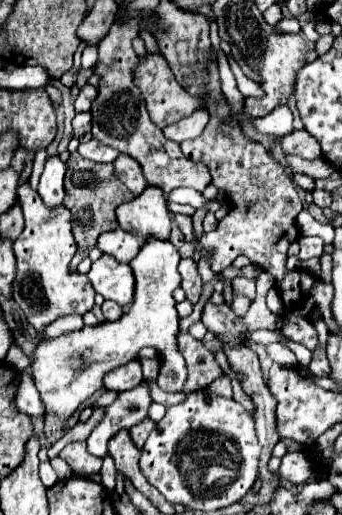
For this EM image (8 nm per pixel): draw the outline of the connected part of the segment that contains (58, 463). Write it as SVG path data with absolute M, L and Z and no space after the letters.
M52 458L52 460L50 460L50 464L52 464L52 468L56 470L58 478L66 480L66 478L70 478L70 476L72 476L72 470L70 470L70 466L68 466L68 464L66 464L62 458Z

